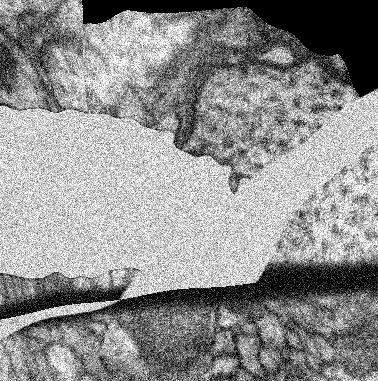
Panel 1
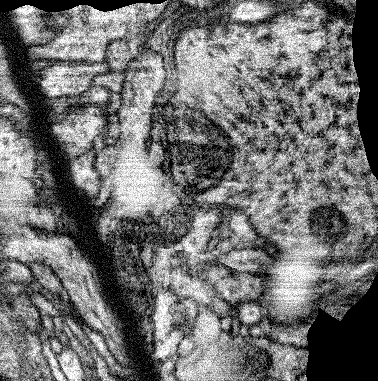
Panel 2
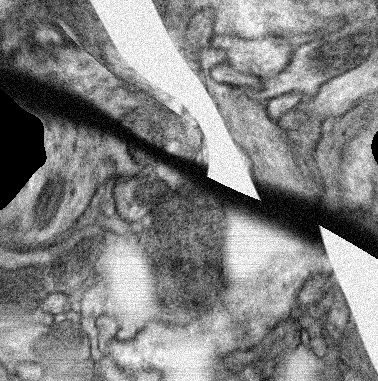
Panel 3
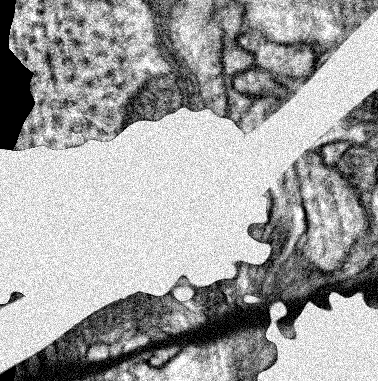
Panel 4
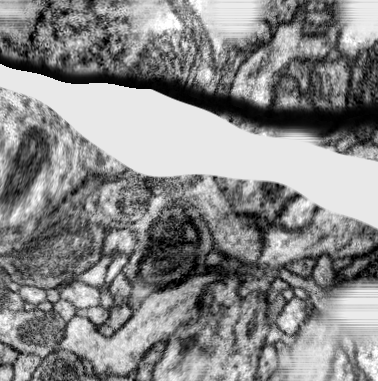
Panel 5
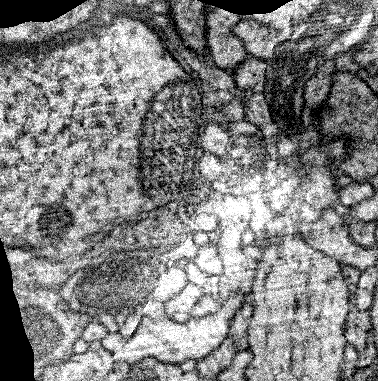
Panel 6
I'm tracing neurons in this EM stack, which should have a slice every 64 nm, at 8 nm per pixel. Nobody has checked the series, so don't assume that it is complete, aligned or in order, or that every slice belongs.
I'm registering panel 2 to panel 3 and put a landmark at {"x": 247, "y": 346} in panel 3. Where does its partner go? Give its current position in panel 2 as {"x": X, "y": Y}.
{"x": 119, "y": 361}

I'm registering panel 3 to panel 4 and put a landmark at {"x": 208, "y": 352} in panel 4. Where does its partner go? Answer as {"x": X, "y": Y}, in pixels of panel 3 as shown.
{"x": 187, "y": 319}

